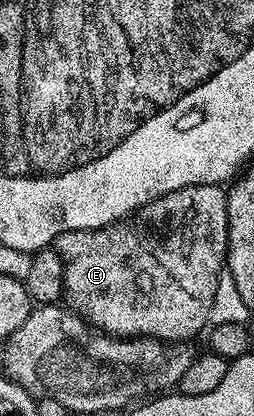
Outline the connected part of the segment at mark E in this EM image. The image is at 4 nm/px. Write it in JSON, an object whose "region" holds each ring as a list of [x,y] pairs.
{"region":[[[219,184],[196,185],[176,189],[148,205],[144,205],[134,214],[125,219],[109,223],[106,227],[92,229],[91,231],[66,231],[55,239],[52,247],[58,252],[60,261],[64,265],[64,299],[73,310],[77,311],[91,327],[106,332],[107,335],[119,337],[145,337],[148,339],[160,339],[171,345],[183,341],[191,341],[207,326],[210,310],[212,309],[212,297],[216,297],[216,285],[218,279],[224,273],[226,262],[226,246],[228,245],[228,205],[226,204],[226,191]]]}

